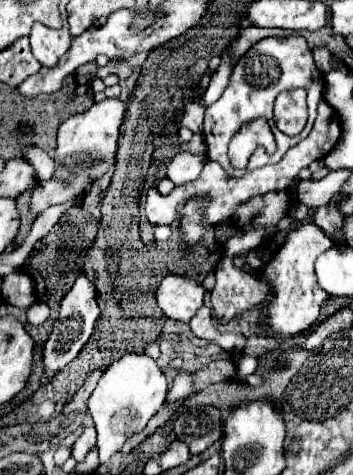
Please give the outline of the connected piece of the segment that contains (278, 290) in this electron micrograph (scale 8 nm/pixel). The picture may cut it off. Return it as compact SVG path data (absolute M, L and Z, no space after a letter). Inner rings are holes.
M312 222L298 224L286 234L284 244L272 254L272 260L260 272L264 282L268 282L272 288L272 298L266 304L268 314L262 322L264 326L268 326L268 330L272 330L278 336L288 336L310 330L310 326L318 320L320 306L324 304L328 294L316 282L314 262L322 252L330 250L330 246L336 246L336 242Z

